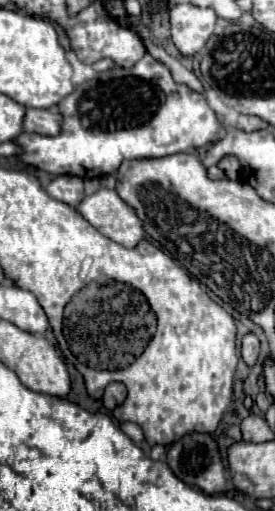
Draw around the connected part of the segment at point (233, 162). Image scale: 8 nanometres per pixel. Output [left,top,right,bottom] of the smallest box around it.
[218,156,240,180]

